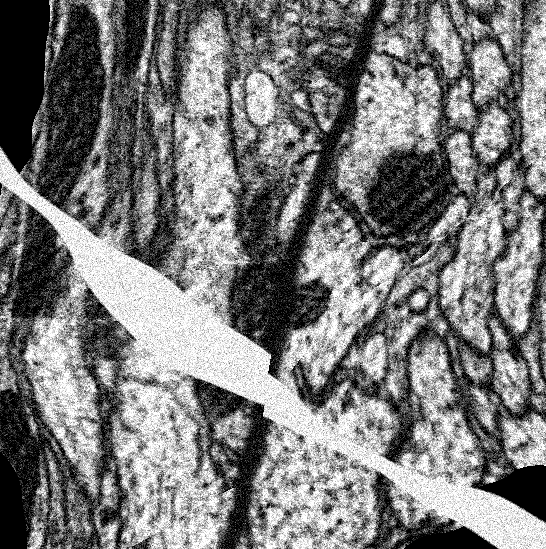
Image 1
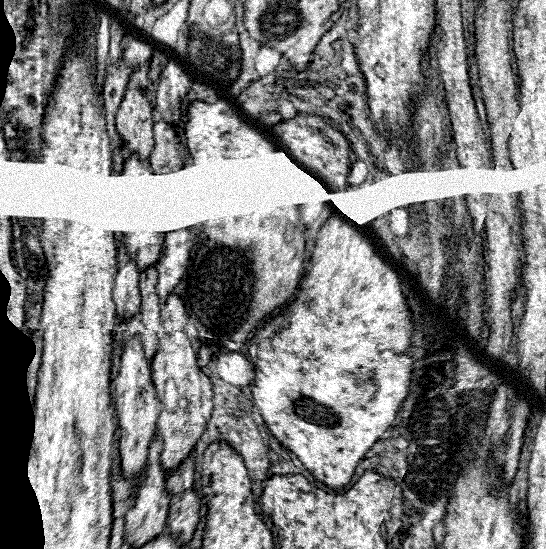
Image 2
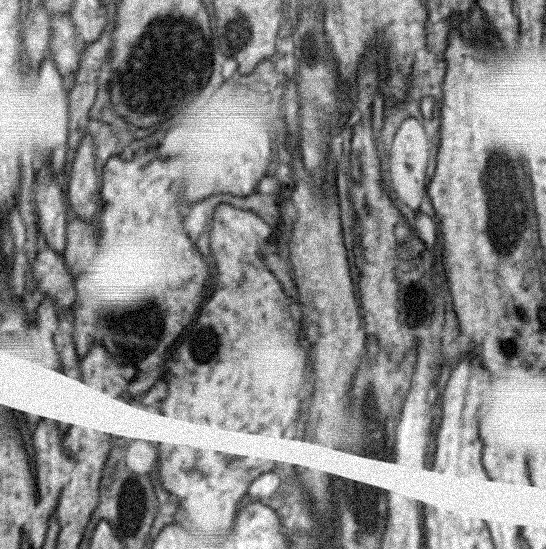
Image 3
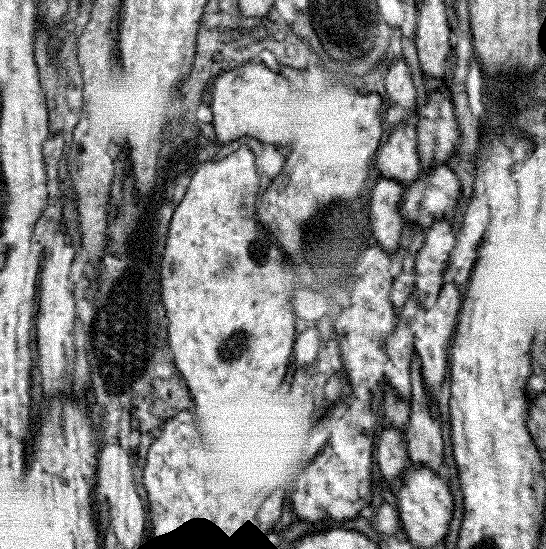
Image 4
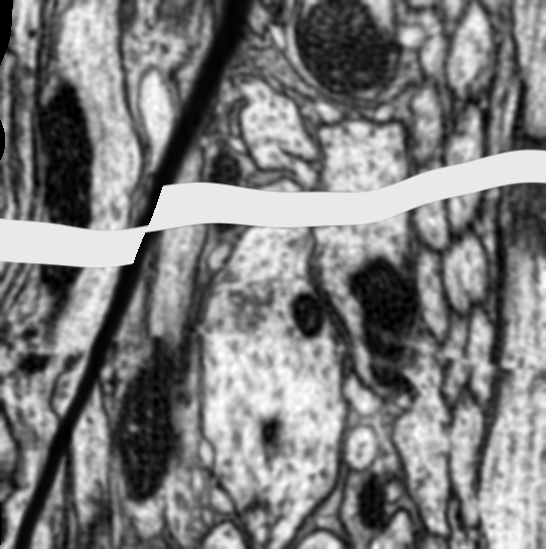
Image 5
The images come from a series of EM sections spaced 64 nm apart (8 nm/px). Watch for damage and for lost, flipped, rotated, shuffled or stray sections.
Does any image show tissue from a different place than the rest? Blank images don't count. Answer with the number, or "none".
none

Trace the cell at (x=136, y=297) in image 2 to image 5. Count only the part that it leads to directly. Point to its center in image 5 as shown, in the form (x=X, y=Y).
(x=480, y=354)

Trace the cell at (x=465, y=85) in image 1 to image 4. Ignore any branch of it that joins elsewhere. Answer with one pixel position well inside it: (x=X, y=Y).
(x=398, y=161)

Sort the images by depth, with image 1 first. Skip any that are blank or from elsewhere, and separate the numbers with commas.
1, 2, 4, 5, 3

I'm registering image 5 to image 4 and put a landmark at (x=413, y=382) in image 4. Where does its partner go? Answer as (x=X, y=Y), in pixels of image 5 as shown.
(x=448, y=511)

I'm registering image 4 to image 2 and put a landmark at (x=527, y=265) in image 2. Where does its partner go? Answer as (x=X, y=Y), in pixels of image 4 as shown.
(x=32, y=108)

